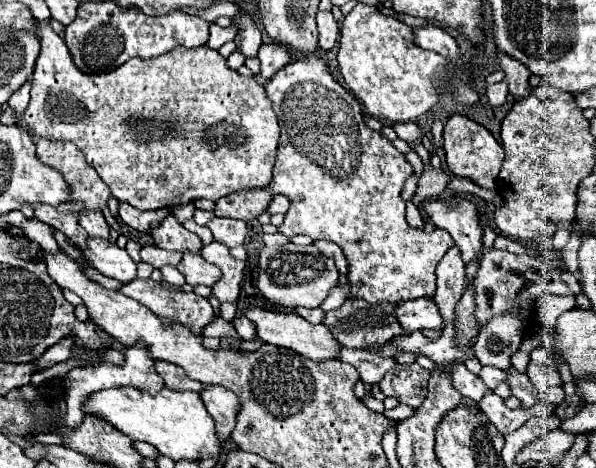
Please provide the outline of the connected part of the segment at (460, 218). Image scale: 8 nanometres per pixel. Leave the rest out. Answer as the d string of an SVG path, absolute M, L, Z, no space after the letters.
M428 198L424 202L424 212L430 216L430 220L450 232L454 244L460 248L464 262L474 260L476 256L482 254L482 226L480 226L480 216L478 208L460 198L456 206L450 206L444 202L444 198Z

